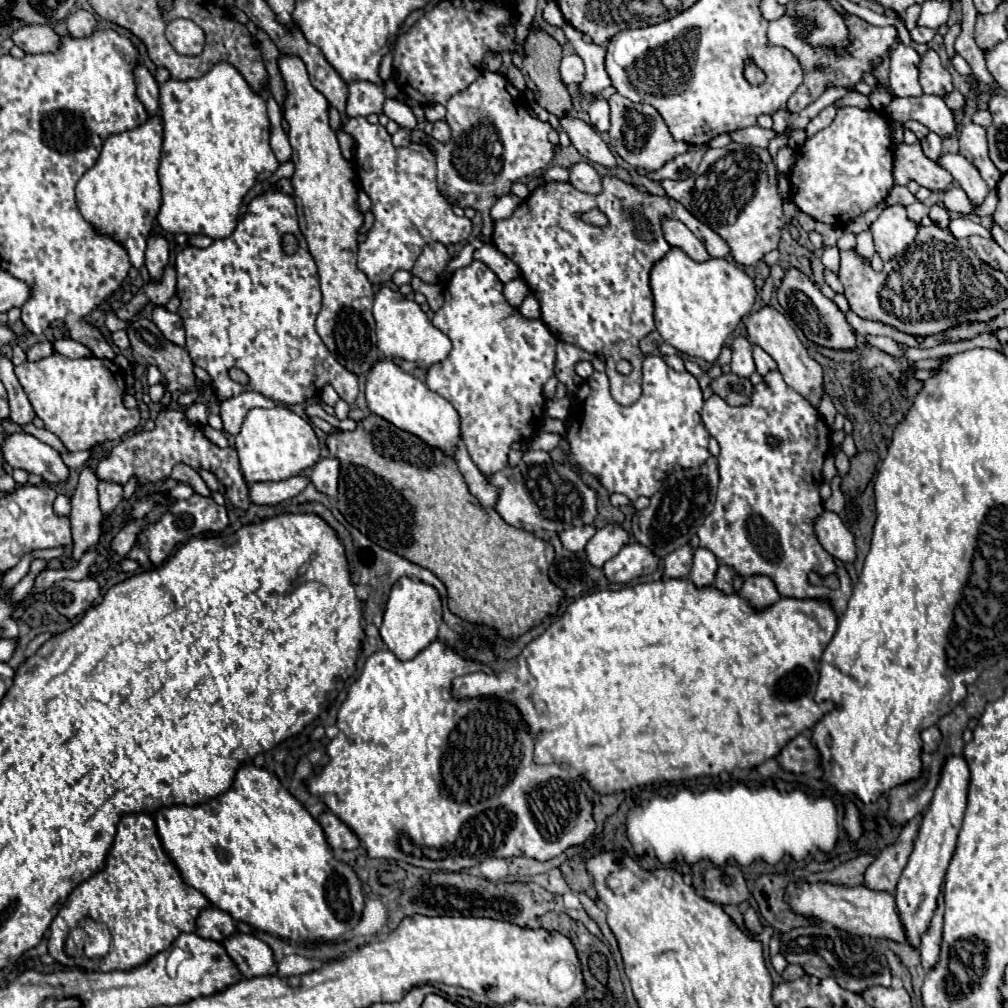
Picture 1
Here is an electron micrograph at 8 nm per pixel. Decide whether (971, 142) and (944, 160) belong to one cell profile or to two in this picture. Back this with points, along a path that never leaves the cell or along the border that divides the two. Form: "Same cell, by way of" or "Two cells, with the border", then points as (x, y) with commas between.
Two cells, with the border (959, 153), (980, 170), (982, 178), (984, 178), (991, 189)

